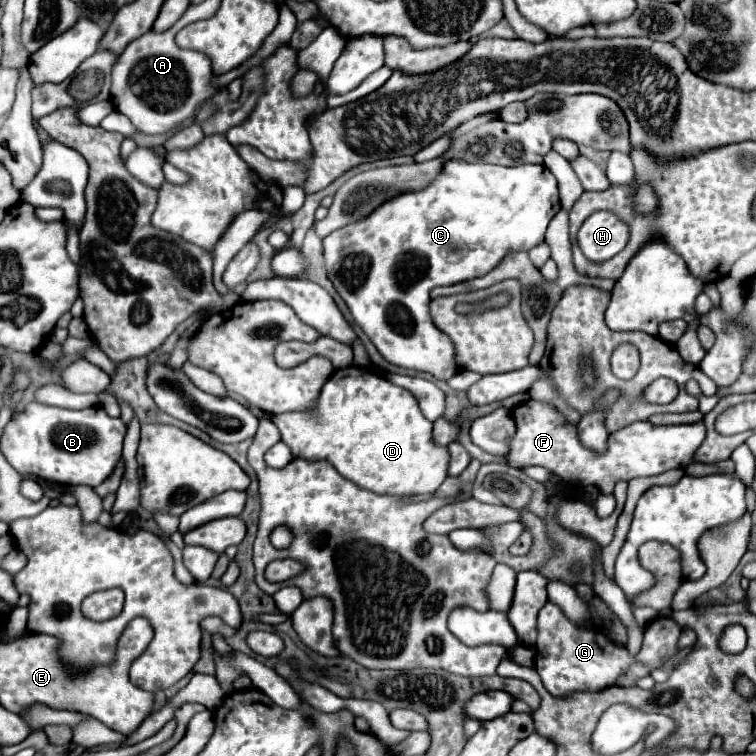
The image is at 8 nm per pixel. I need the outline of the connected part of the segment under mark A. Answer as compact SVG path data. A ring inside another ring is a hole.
M170 29L168 31L148 31L142 37L138 37L136 41L132 41L124 53L118 57L116 65L114 65L114 73L112 73L112 103L114 107L126 115L132 125L142 131L142 133L166 133L168 129L176 127L178 123L182 123L184 119L192 117L198 109L198 105L212 97L216 93L214 87L210 87L210 79L212 79L212 65L210 59L200 53L200 51L182 51L176 43L174 43L174 35Z

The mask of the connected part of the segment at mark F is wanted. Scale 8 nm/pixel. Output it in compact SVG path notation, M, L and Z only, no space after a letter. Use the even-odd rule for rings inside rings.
M526 401L510 411L518 431L510 445L510 455L506 457L508 465L520 469L526 465L540 465L548 471L562 477L562 481L574 481L584 485L598 485L602 493L612 493L614 483L630 481L634 477L658 475L668 469L684 469L694 459L694 451L706 439L704 421L688 425L652 425L648 421L638 421L628 425L608 437L608 451L598 455L590 449L584 449L578 441L576 427L566 423L564 417L550 405L538 401Z

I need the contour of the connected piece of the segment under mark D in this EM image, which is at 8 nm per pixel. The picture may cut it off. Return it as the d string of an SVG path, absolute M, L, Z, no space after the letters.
M358 365L334 371L328 383L322 387L316 409L318 411L314 415L282 413L272 417L272 423L280 429L282 441L290 447L294 457L326 459L338 469L342 477L378 495L434 495L434 491L446 479L450 461L448 449L432 441L432 423L422 415L414 395L402 387L392 385L382 375Z

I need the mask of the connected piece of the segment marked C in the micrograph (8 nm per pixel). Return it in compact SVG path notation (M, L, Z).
M448 161L446 169L434 179L434 183L430 187L426 187L424 191L416 191L416 193L404 193L400 197L394 197L394 201L386 201L384 205L378 207L378 211L370 213L364 221L352 223L348 225L348 229L340 229L330 233L324 239L324 259L326 259L326 271L330 281L334 283L338 295L346 301L356 325L370 337L370 341L374 343L374 347L380 351L380 355L400 367L408 367L408 369L418 369L418 371L426 371L432 373L436 379L450 379L458 369L454 363L454 345L448 339L448 335L444 335L442 331L434 329L434 323L429 312L430 289L440 287L440 285L456 285L462 281L470 281L476 277L482 277L486 273L490 273L490 269L494 269L496 265L500 265L500 261L510 255L510 253L520 253L520 251L528 251L534 245L538 245L544 239L546 227L550 223L550 219L560 211L560 201L558 201L558 183L554 181L554 175L550 173L550 169L546 169L544 165L516 165L516 167L502 167L502 165L486 165L486 163L464 163L464 161Z

